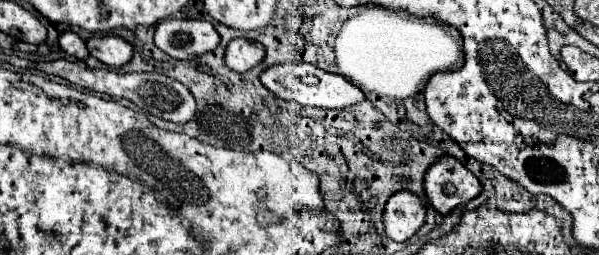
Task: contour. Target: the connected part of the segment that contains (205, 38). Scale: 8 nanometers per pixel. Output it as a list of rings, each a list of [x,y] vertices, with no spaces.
[[[163,20],[155,30],[155,44],[177,60],[193,60],[219,46],[219,34],[205,20]]]

